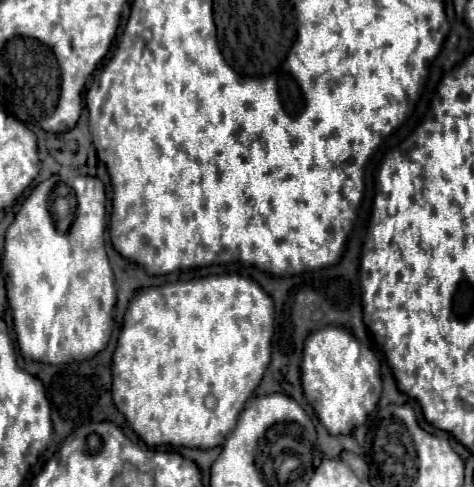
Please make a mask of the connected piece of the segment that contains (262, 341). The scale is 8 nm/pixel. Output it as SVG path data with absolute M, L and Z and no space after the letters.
M224 274L224 276L210 276L198 278L188 282L174 282L158 287L149 287L138 291L138 296L132 300L130 312L126 316L124 330L118 338L118 348L112 356L112 398L116 408L126 416L134 432L148 444L148 446L186 446L186 448L214 448L224 442L224 438L234 430L238 414L242 412L246 400L254 394L256 386L260 384L268 364L270 364L270 342L274 334L274 304L272 298L260 288L258 282L238 276L238 274Z

